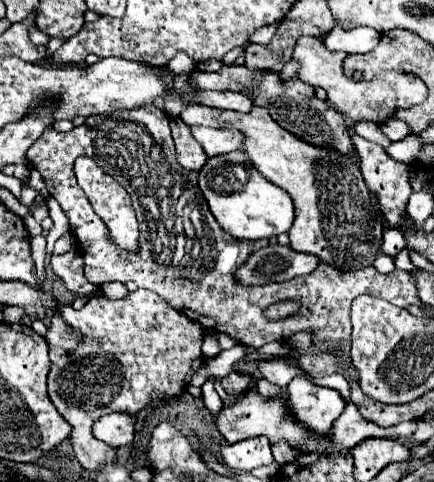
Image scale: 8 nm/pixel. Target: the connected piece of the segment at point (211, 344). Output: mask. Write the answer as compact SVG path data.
M208 333L204 337L204 343L202 343L202 353L204 357L216 357L220 353L220 345L218 345L218 339L214 333Z

